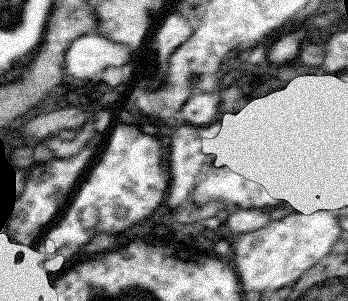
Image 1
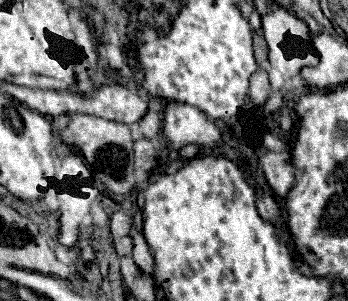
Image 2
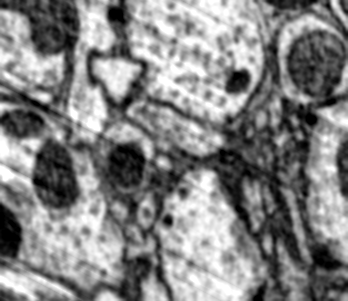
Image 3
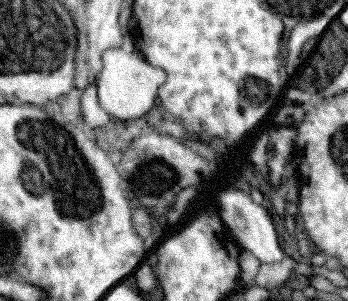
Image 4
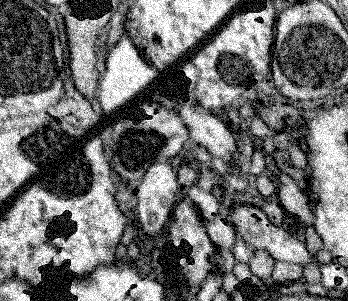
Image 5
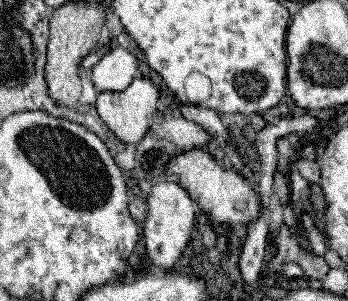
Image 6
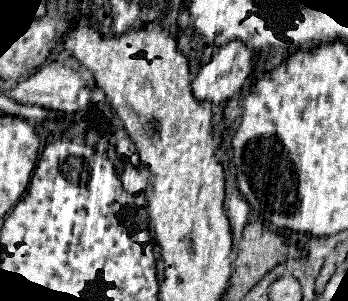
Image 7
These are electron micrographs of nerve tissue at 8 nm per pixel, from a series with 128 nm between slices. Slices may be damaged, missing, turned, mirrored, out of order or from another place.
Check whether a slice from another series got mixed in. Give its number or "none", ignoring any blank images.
none

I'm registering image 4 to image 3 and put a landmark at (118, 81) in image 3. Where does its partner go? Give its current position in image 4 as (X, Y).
(131, 91)

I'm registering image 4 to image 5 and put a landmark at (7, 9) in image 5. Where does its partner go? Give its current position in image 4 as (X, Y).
(7, 6)

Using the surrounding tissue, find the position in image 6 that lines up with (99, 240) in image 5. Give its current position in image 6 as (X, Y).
(111, 253)

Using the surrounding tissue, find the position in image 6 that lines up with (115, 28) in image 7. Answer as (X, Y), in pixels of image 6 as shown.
(282, 233)

